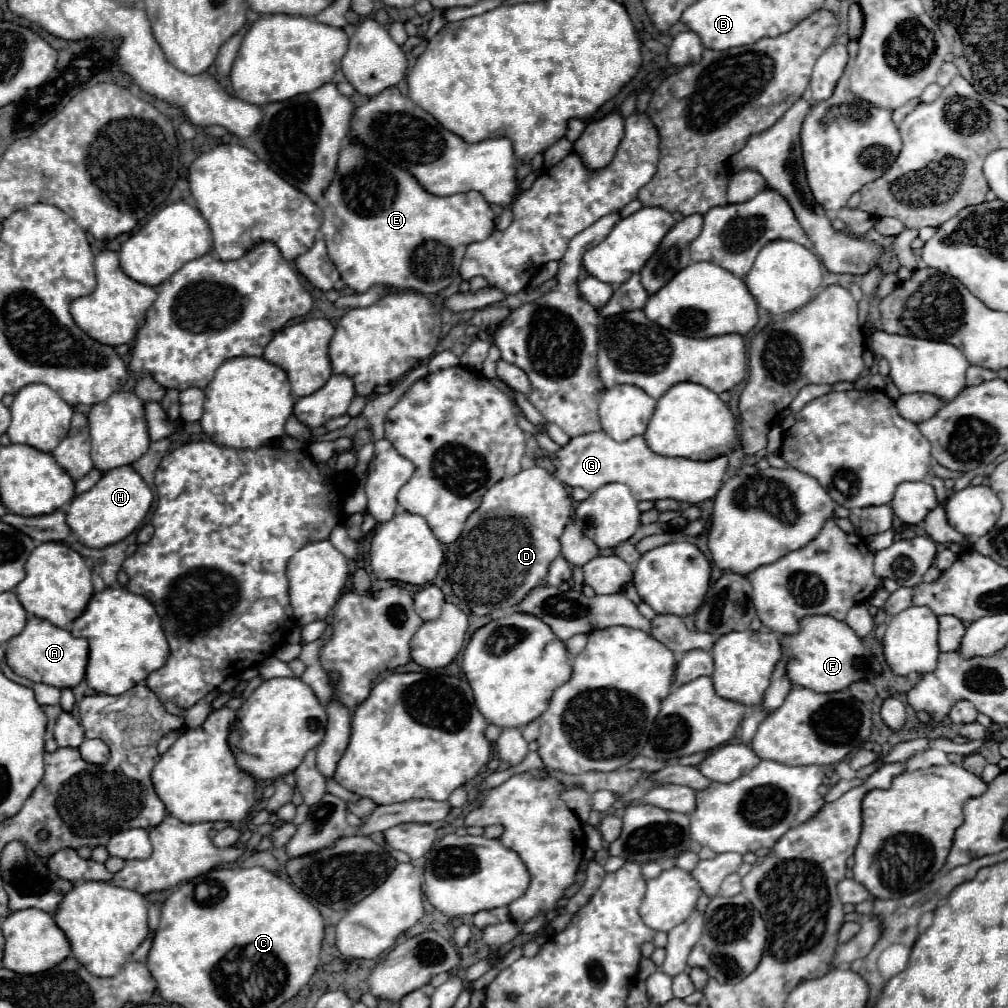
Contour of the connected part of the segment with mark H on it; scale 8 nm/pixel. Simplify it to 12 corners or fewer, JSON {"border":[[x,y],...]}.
{"border":[[132,466],[74,496],[66,522],[104,548],[132,534],[154,496]]}

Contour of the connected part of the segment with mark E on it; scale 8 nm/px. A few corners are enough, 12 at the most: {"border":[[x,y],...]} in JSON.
{"border":[[358,144],[320,230],[346,286],[436,294],[488,238],[482,194],[428,194]]}

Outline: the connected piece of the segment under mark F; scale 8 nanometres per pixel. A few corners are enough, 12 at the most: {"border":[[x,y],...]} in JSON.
{"border":[[802,618],[784,638],[790,682],[838,692],[880,672],[846,622]]}

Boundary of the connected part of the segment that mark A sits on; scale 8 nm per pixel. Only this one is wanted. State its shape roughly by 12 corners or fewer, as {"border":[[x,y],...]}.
{"border":[[30,616],[6,642],[18,676],[56,688],[84,678],[88,646]]}

